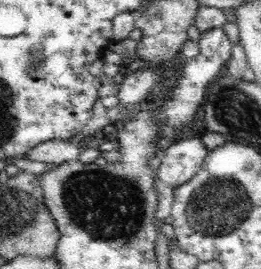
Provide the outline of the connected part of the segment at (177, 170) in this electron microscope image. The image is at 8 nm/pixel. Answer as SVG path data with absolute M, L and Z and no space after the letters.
M201 137L175 141L161 153L160 181L172 188L184 185L200 171L208 152Z

